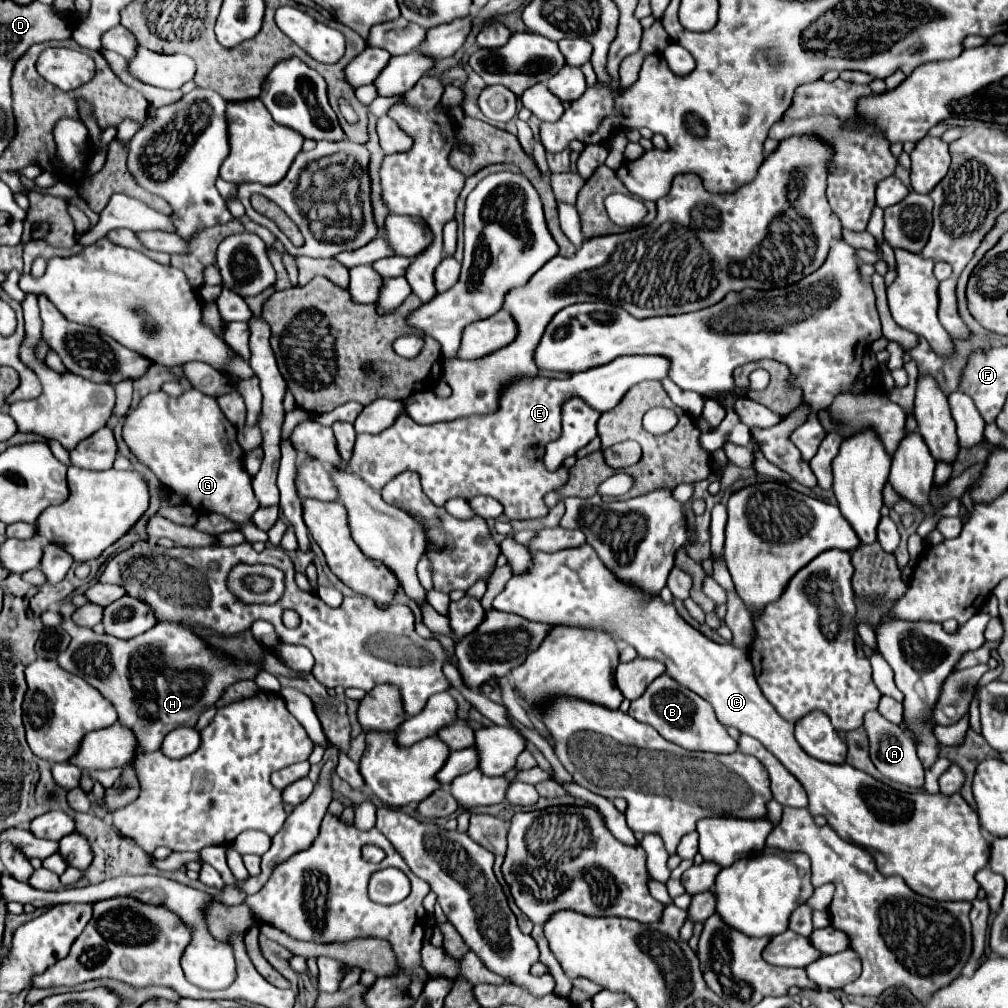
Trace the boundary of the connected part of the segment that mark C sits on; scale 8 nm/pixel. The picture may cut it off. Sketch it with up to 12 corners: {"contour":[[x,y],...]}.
{"contour":[[535,553],[497,611],[603,629],[761,741],[879,873],[973,901],[989,841],[959,793],[805,755],[745,651],[617,579]]}

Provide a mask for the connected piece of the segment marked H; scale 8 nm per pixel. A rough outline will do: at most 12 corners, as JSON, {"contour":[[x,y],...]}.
{"contour":[[71,619],[59,665],[115,705],[141,753],[195,727],[261,661],[157,623],[133,639]]}

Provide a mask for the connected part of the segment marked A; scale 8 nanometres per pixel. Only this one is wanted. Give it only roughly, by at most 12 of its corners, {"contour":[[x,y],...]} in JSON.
{"contour":[[879,711],[865,713],[873,765],[891,781],[923,787],[913,739]]}

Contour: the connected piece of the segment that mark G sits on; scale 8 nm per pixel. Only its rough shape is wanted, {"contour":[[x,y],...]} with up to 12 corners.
{"contour":[[149,393],[123,439],[191,507],[259,509],[215,397]]}

